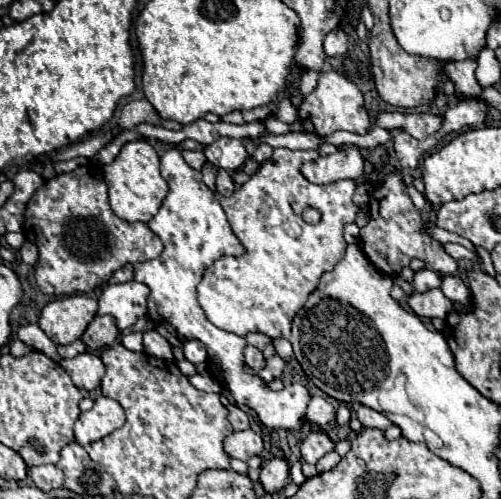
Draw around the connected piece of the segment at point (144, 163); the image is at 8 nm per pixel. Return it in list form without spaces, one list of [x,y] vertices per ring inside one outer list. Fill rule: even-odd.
[[[140,139],[126,143],[112,165],[104,167],[104,177],[108,183],[110,207],[124,221],[148,223],[160,209],[164,197],[168,195],[168,183],[160,175],[160,159],[154,147]]]

